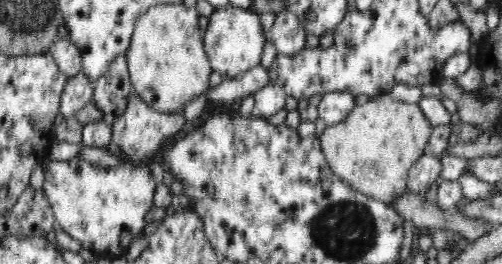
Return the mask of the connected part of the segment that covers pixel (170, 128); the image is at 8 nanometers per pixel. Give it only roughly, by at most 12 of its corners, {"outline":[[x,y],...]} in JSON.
{"outline":[[133,91],[111,124],[132,160],[156,159],[184,112],[162,113]]}

